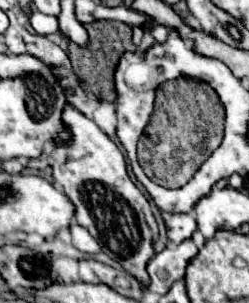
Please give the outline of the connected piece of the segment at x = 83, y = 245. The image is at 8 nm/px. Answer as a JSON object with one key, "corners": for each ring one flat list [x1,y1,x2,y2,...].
{"corners":[[72,223,70,233,72,233,72,245,74,245,76,249,80,249,82,253,88,253,88,247,90,247,90,235,86,233,86,229,80,227,78,223]]}

